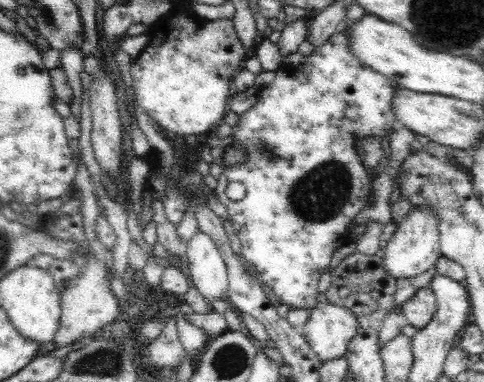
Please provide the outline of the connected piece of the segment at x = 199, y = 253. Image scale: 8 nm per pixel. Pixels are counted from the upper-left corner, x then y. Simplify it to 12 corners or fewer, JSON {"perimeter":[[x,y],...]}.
{"perimeter":[[198,229],[188,241],[188,277],[205,301],[227,297],[228,271]]}

